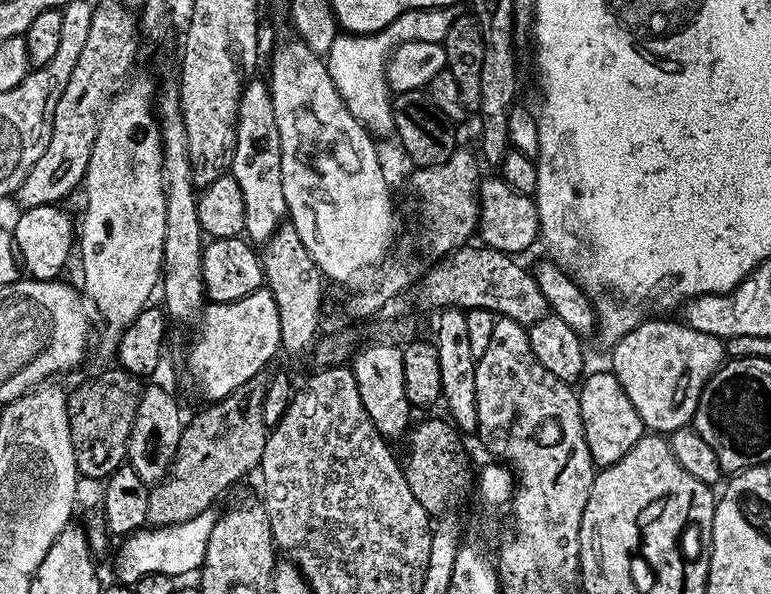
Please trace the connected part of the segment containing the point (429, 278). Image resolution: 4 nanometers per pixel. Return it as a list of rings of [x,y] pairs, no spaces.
[[[465,246],[433,263],[428,273],[419,281],[420,300],[428,308],[443,310],[481,308],[505,316],[522,325],[538,322],[549,315],[550,309],[531,271],[519,264],[519,259],[509,253],[499,252],[487,246]]]

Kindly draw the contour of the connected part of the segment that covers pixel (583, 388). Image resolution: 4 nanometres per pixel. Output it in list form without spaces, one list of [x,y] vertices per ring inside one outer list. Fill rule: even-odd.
[[[611,370],[591,372],[583,377],[578,388],[580,417],[592,463],[607,466],[624,457],[630,446],[634,446],[634,442],[645,435],[646,429],[642,418],[638,418],[638,410],[634,410],[634,402],[626,398],[626,390],[622,390],[622,382],[618,382],[616,375]]]

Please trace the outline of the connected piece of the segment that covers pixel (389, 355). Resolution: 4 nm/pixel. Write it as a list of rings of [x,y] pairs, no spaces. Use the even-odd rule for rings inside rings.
[[[369,343],[360,353],[353,355],[350,367],[354,374],[354,382],[358,382],[358,398],[362,398],[362,406],[370,418],[372,425],[385,438],[403,437],[413,423],[413,405],[408,403],[406,386],[404,385],[404,354],[399,347]]]

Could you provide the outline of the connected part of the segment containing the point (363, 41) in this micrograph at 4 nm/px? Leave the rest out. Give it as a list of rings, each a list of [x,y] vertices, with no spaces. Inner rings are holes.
[[[455,7],[425,10],[416,8],[413,12],[403,12],[394,22],[390,22],[380,32],[367,34],[337,34],[326,55],[328,73],[346,102],[350,114],[358,118],[365,128],[373,133],[393,131],[392,100],[384,67],[388,65],[388,55],[402,42],[441,43],[446,38],[446,30],[456,21]]]

